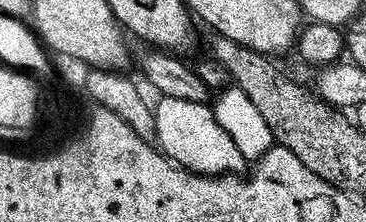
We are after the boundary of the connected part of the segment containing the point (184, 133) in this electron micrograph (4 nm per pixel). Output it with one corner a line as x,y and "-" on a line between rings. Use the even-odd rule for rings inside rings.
160,97
154,103
155,137
158,149
166,154
176,166
192,174
218,176
220,174
242,175
249,161
241,154
230,134
218,124
212,107
207,102
179,100

